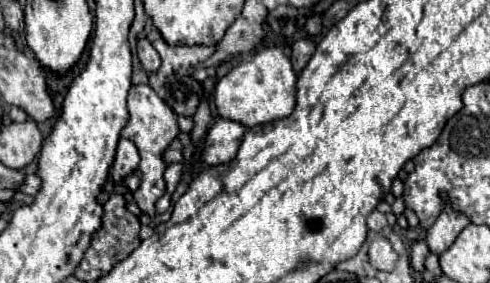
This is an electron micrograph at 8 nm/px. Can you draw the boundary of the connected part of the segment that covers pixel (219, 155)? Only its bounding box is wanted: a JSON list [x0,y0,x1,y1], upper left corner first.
[202,119,246,165]

